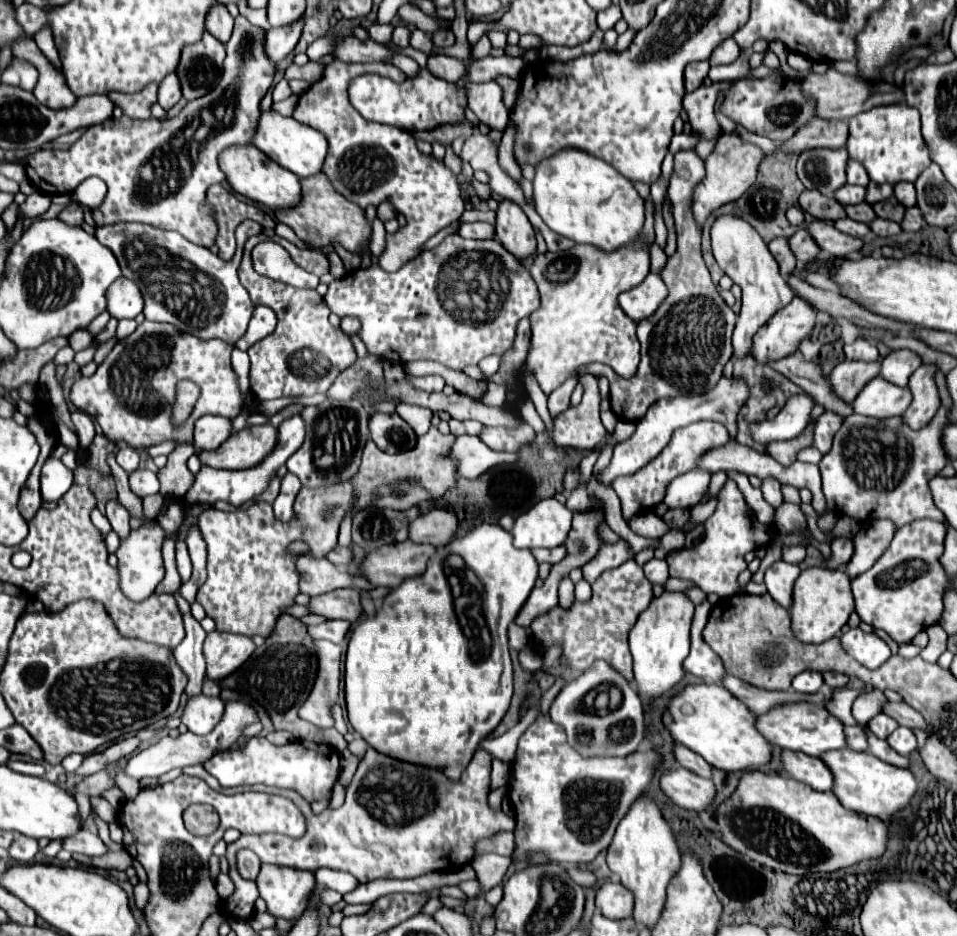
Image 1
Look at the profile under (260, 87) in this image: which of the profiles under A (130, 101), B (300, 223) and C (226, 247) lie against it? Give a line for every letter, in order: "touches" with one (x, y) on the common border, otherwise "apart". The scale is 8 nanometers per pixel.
A: touches (136, 118)
B: apart
C: touches (212, 209)

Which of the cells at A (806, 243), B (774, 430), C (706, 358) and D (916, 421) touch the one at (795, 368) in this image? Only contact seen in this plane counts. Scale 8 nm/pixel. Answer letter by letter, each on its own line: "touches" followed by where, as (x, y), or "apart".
A: apart
B: touches (808, 394)
C: apart
D: apart

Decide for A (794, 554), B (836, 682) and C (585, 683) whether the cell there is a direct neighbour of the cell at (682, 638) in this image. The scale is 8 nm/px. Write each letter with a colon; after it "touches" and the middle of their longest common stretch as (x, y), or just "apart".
A: apart
B: apart
C: touches (638, 693)

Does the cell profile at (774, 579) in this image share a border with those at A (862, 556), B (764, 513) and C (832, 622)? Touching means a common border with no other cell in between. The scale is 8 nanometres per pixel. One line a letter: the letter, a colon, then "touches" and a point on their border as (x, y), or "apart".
A: apart
B: apart
C: touches (793, 588)

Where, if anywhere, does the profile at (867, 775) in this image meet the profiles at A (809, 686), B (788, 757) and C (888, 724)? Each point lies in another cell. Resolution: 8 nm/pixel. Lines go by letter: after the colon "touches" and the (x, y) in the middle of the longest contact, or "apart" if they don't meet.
A: apart
B: touches (830, 772)
C: apart

